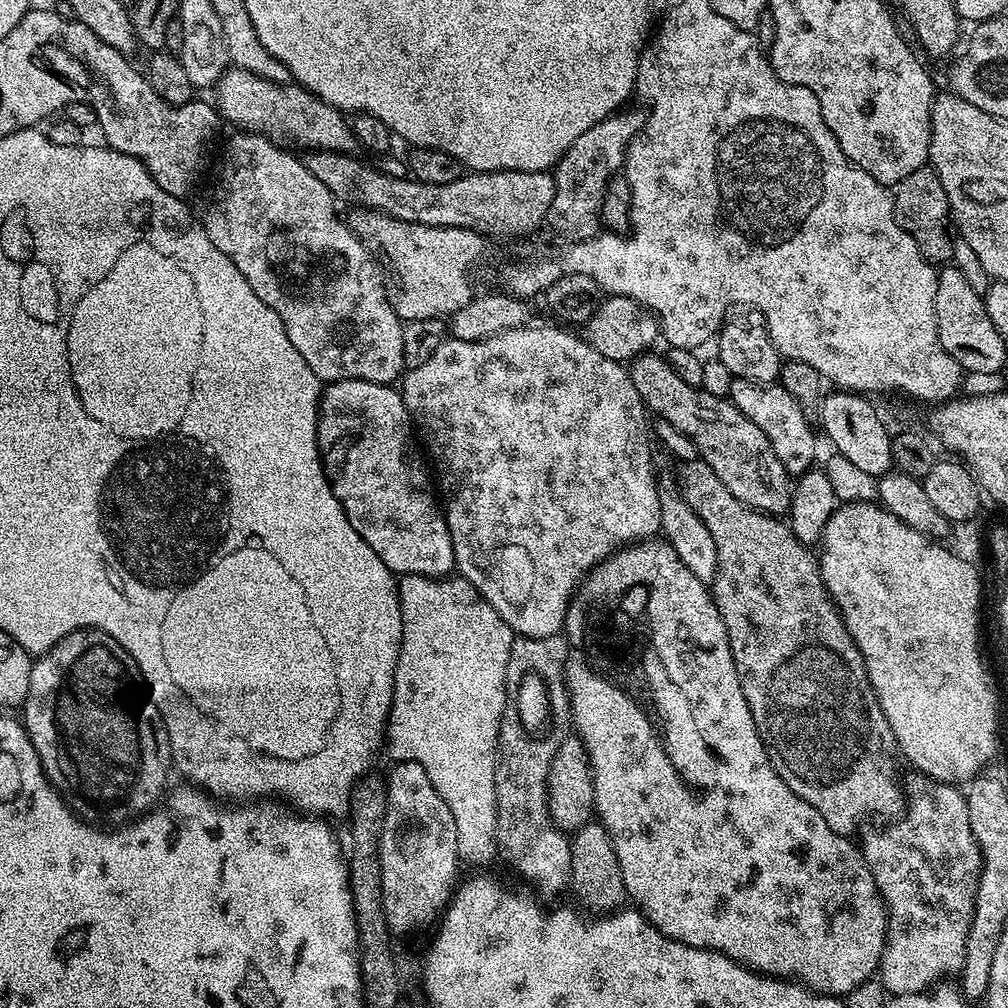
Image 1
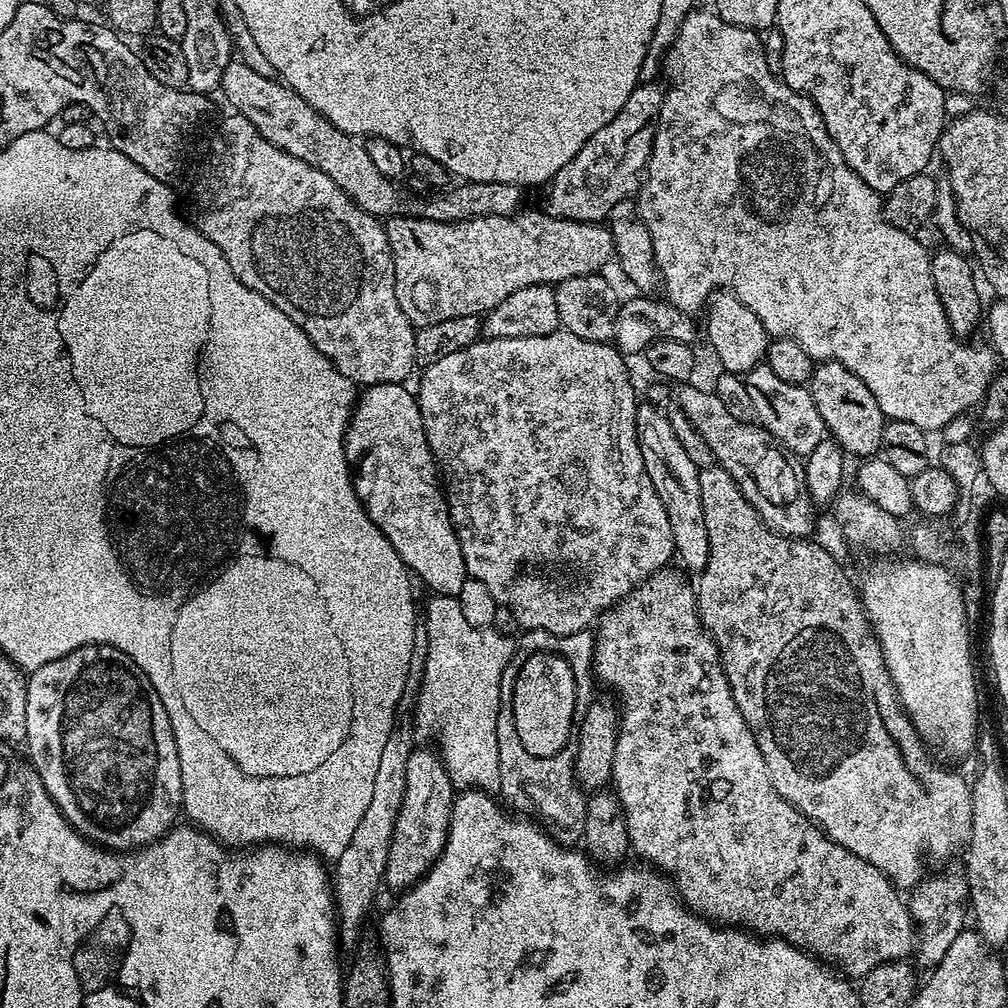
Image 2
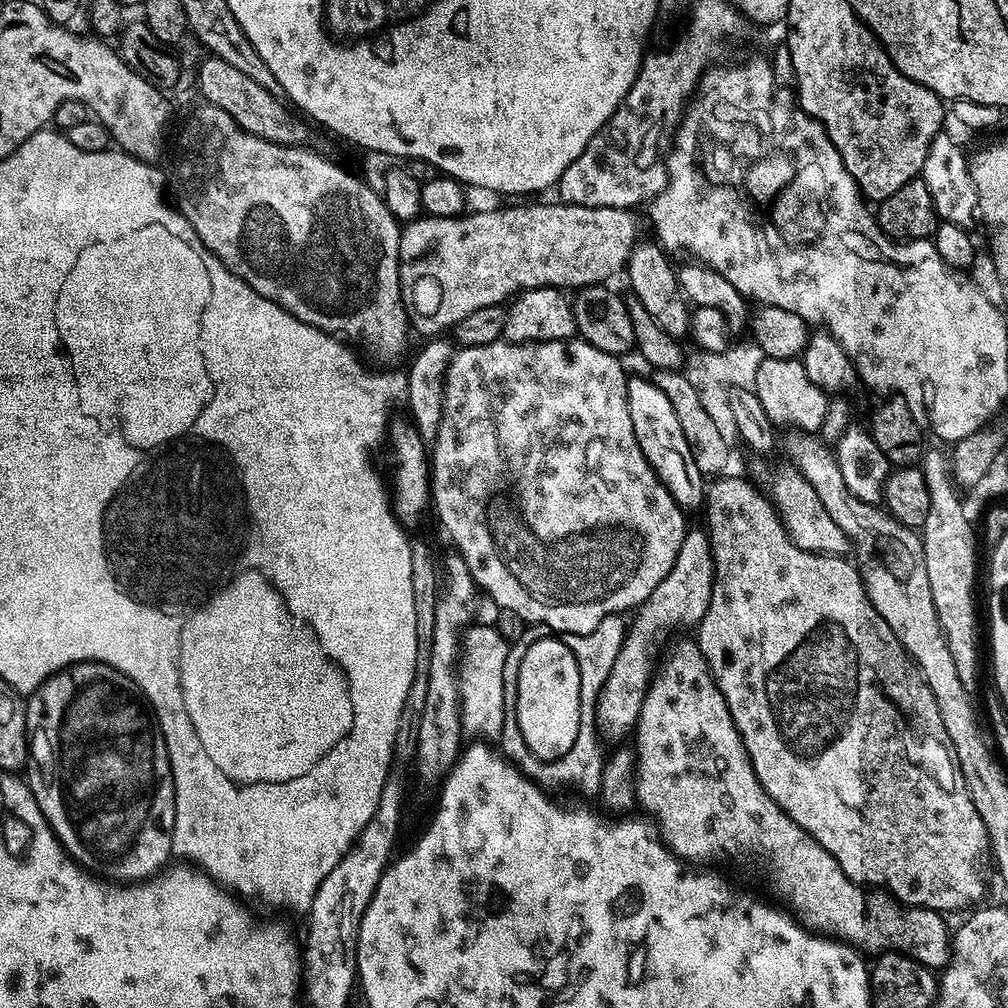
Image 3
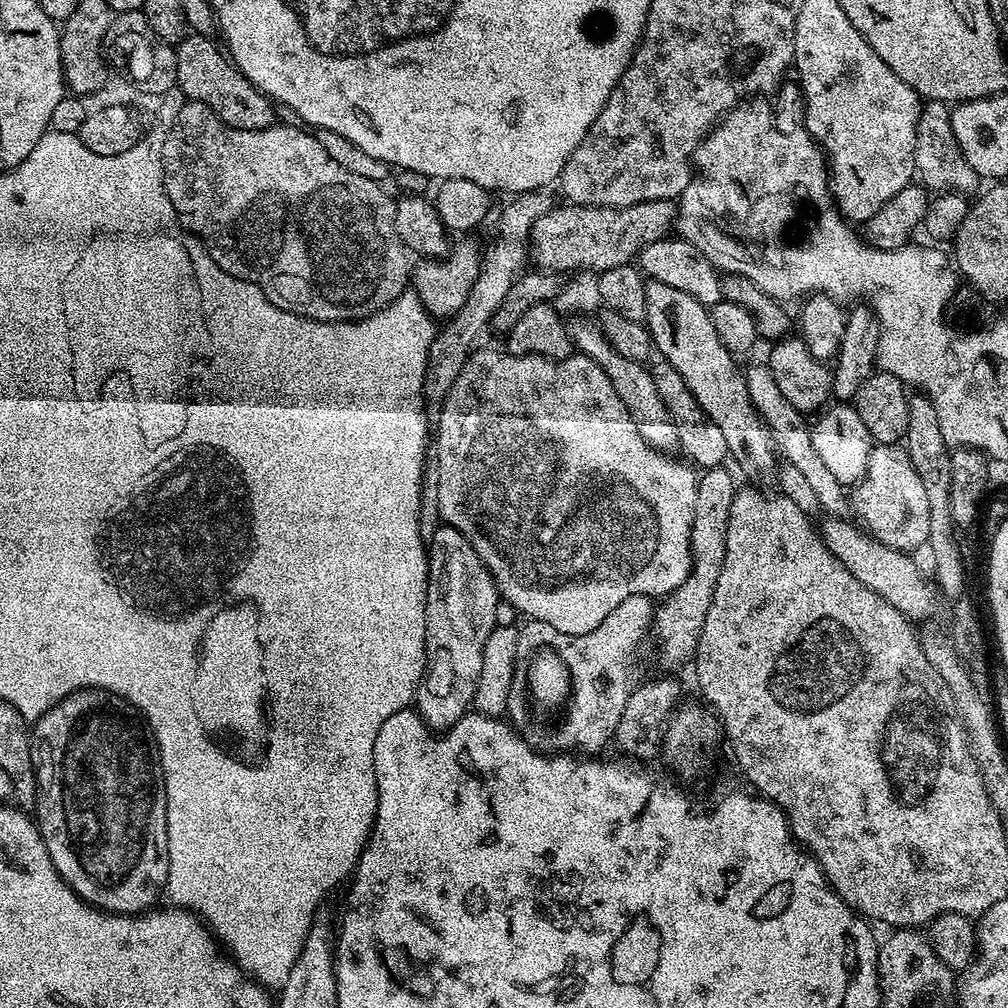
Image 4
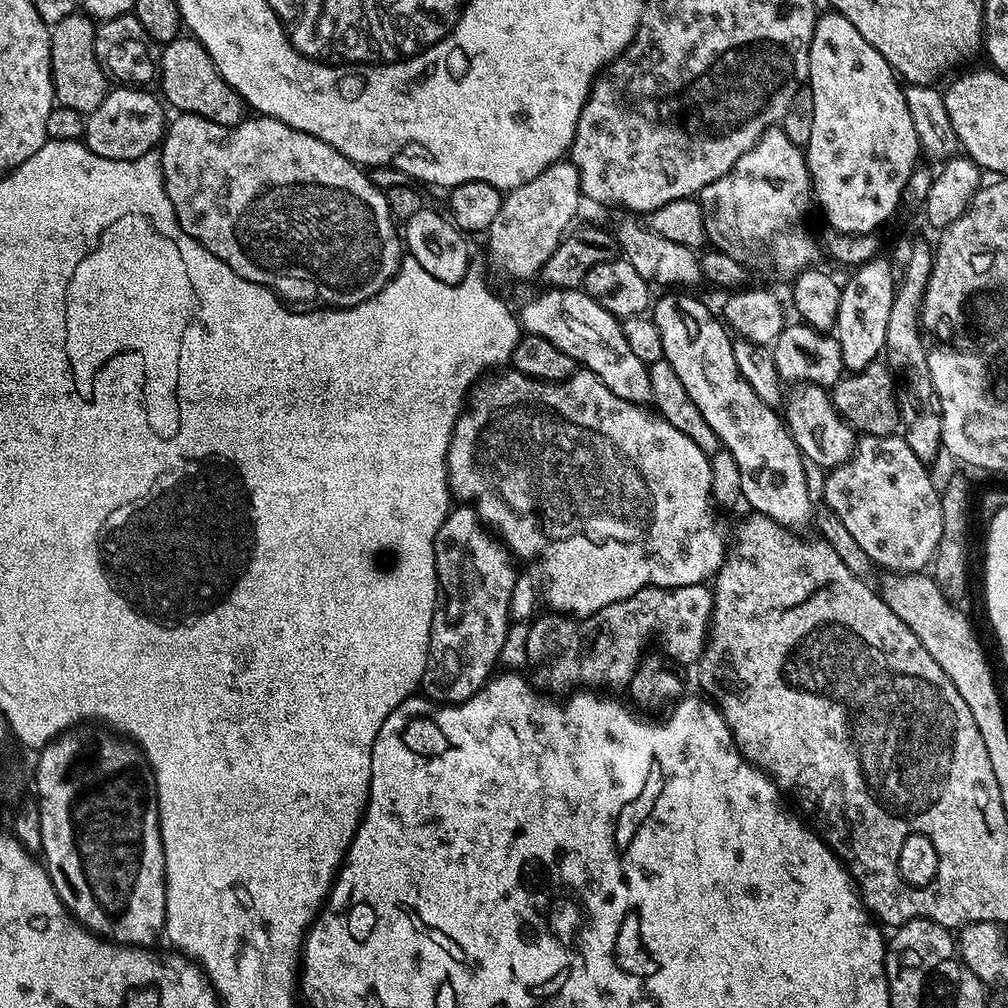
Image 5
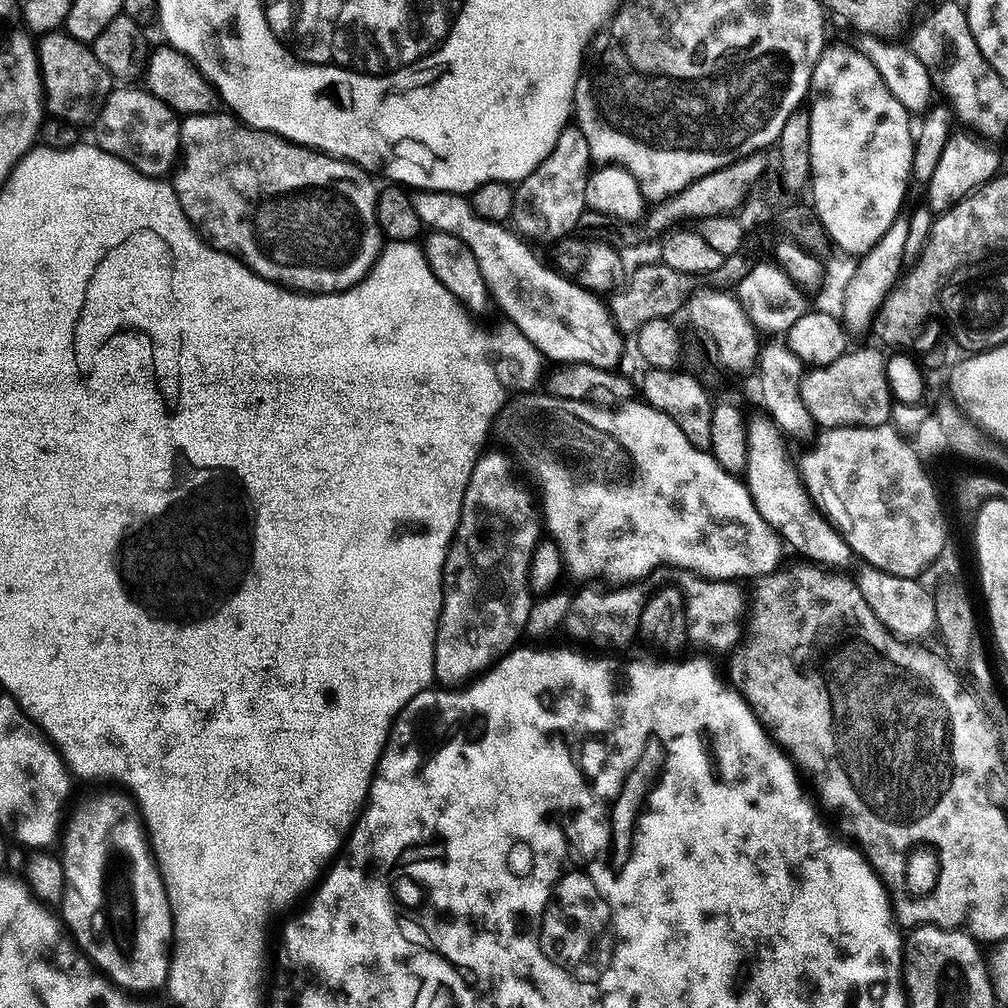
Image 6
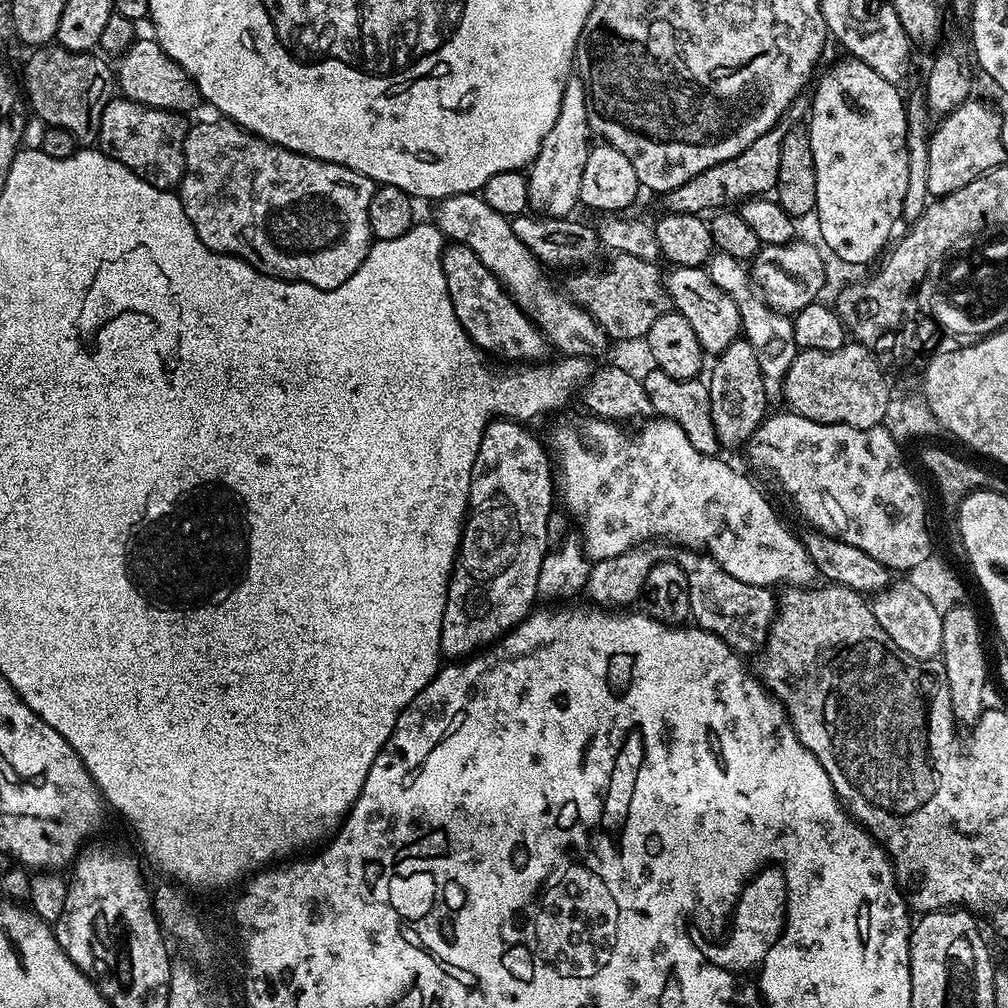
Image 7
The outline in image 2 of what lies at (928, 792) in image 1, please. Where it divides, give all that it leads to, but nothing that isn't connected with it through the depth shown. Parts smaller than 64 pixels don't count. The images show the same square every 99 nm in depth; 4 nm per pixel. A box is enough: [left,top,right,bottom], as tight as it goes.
[906,871,969,970]

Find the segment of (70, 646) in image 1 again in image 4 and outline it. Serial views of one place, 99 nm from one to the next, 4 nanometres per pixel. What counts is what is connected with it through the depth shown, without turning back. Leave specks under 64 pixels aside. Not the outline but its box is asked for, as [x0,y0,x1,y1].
[34,688,168,916]

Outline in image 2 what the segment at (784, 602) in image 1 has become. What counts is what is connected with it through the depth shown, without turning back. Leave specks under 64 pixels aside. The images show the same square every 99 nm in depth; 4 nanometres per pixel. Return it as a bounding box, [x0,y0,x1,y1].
[696,466,971,890]

